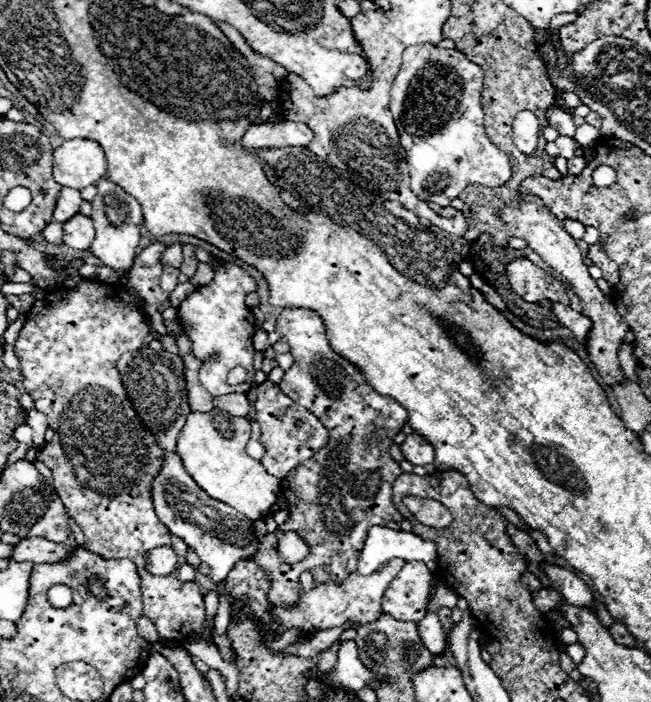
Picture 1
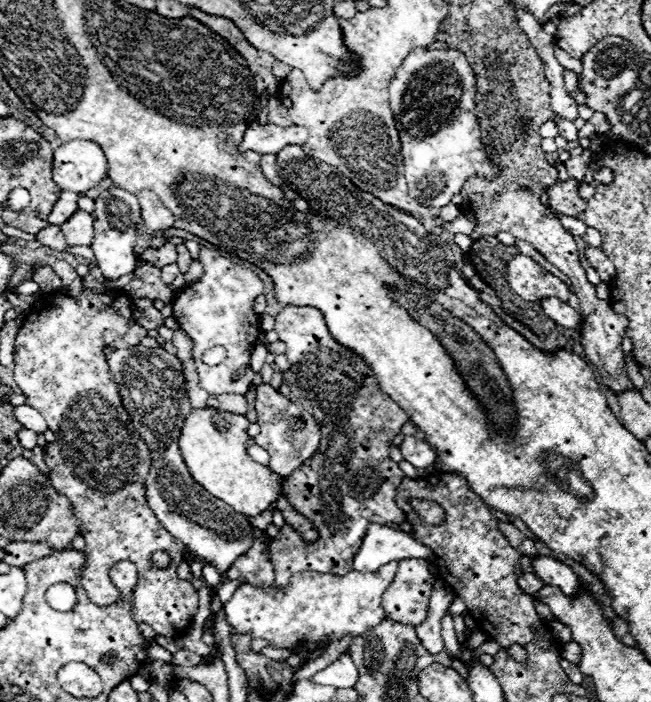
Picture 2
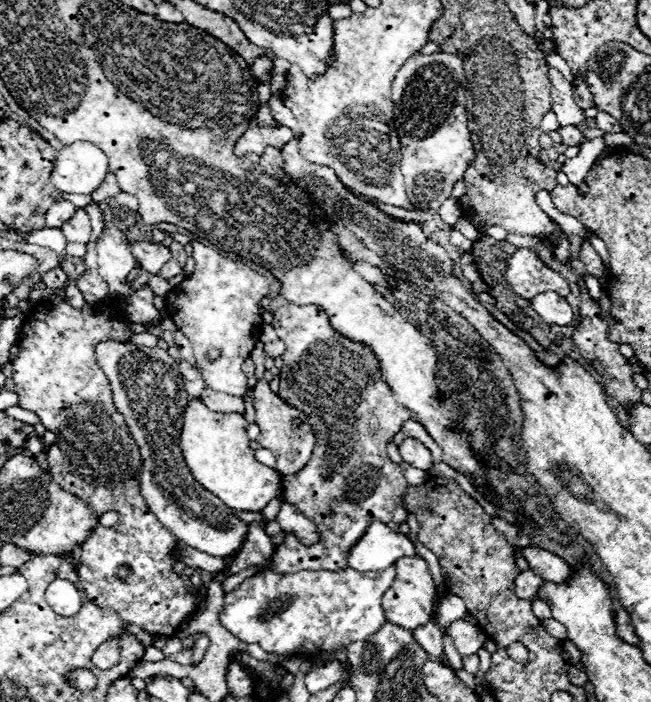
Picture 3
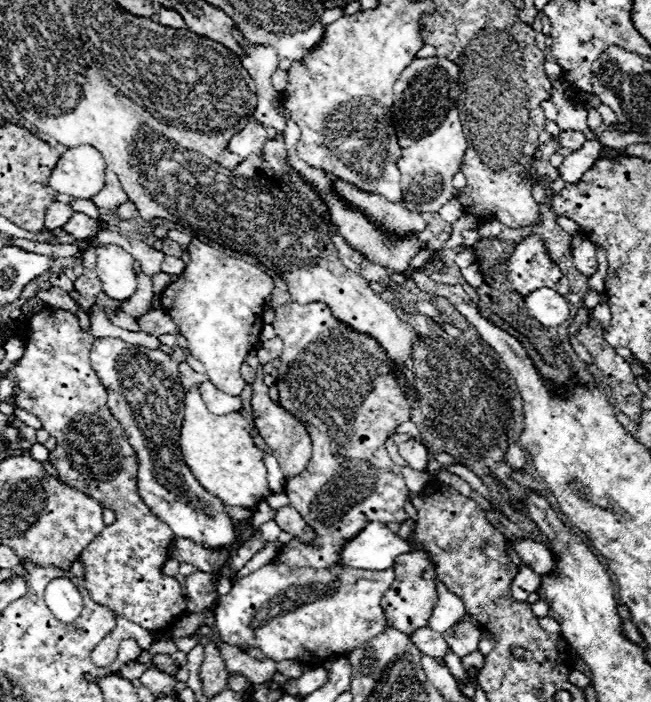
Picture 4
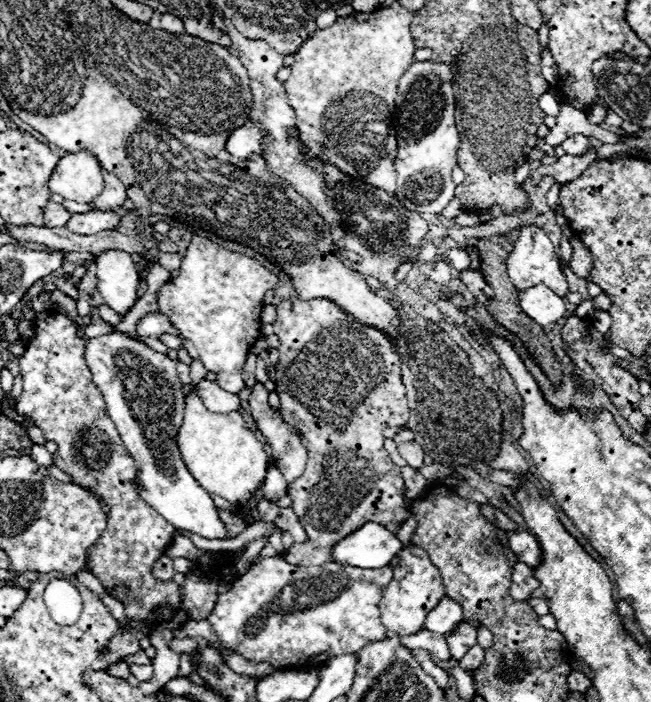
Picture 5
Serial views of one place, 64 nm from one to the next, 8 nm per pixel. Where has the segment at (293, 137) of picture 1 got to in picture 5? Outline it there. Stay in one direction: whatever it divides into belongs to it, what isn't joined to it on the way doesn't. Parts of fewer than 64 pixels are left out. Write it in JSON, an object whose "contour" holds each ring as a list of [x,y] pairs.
{"contour":[[[248,120],[248,122],[244,122],[244,126],[240,126],[240,130],[234,130],[228,136],[226,150],[236,162],[238,160],[246,160],[252,152],[260,154],[262,138],[264,138],[264,134],[260,130],[260,124]]]}

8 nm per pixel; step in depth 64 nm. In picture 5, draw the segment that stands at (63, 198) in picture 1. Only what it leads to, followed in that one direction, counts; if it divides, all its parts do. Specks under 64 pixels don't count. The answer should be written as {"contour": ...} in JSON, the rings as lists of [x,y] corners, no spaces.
{"contour":[[[50,202],[44,210],[44,226],[48,228],[62,228],[70,220],[70,212],[56,202]]]}

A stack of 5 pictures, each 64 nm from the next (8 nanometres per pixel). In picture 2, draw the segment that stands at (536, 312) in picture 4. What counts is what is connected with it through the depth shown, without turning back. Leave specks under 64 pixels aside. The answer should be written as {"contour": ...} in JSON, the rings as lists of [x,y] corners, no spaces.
{"contour":[[[542,298],[540,304],[542,304],[542,312],[558,326],[572,328],[572,330],[582,328],[582,316],[566,302],[560,302],[560,298]]]}

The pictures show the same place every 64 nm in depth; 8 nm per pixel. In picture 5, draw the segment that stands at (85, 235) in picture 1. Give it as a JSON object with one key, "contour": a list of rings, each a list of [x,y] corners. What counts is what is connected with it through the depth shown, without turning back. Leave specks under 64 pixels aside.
{"contour":[[[84,212],[84,214],[72,214],[68,220],[66,230],[72,230],[76,234],[98,234],[102,230],[114,230],[120,224],[120,214],[116,212]]]}

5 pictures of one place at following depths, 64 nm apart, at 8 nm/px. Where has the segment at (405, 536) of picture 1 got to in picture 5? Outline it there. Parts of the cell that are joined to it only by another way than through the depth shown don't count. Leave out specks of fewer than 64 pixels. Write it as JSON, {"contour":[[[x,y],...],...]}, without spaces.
{"contour":[[[366,522],[356,532],[348,534],[332,546],[332,558],[338,564],[356,568],[384,568],[402,550],[396,534],[376,522]]]}

